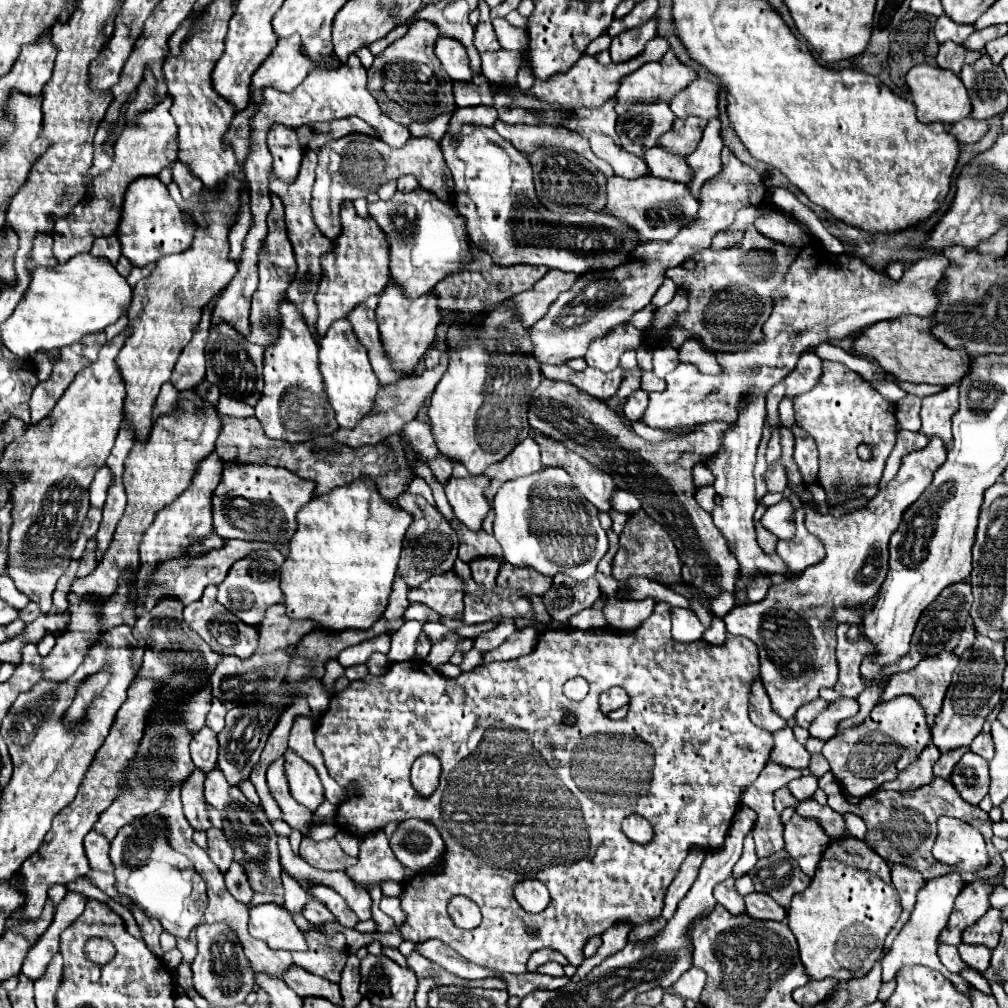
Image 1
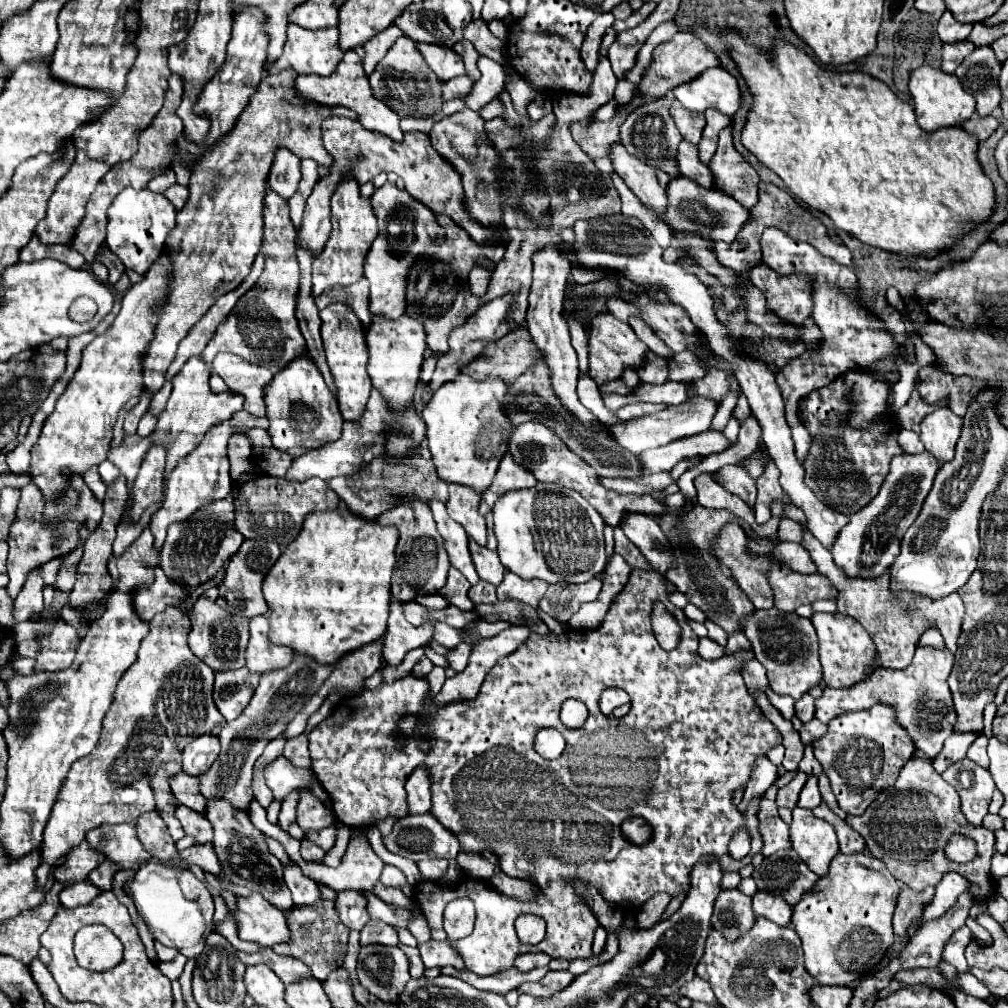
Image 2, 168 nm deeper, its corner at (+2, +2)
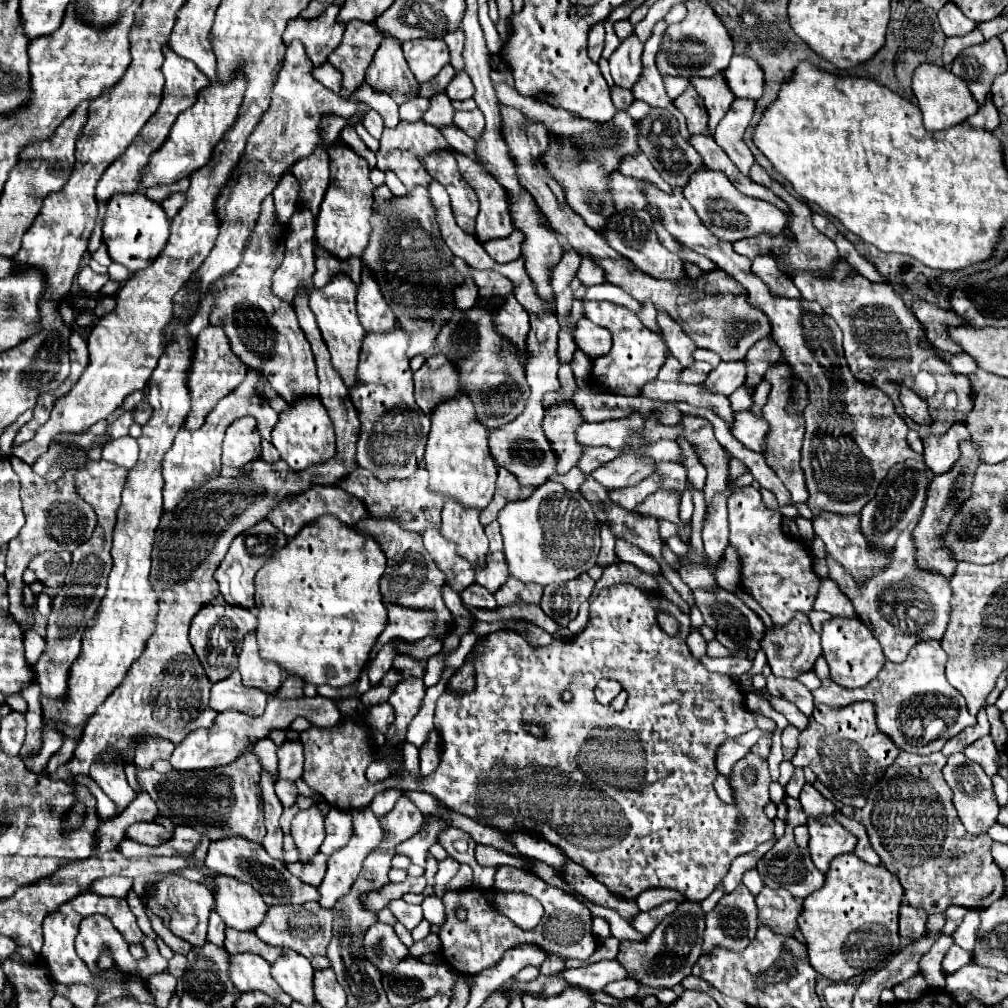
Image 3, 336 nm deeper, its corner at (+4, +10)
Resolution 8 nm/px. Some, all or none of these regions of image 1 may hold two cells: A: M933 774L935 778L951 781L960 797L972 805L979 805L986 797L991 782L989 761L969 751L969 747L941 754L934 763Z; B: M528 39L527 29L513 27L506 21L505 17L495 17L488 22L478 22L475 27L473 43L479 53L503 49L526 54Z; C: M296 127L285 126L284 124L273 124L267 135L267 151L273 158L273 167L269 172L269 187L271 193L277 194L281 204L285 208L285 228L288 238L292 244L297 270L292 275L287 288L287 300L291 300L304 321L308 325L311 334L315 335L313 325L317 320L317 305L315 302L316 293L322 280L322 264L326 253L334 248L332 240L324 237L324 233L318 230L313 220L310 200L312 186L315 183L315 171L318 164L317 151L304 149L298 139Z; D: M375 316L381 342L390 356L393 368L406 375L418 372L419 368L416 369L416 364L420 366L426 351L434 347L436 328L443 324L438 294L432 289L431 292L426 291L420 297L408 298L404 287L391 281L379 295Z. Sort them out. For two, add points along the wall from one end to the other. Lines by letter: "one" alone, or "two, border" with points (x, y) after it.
A: two, border (968, 751), (955, 763), (950, 774), (951, 780)
B: two, border (491, 21), (491, 26), (501, 48)
C: two, border (305, 149), (295, 177), (291, 181), (281, 179), (272, 168)
D: one

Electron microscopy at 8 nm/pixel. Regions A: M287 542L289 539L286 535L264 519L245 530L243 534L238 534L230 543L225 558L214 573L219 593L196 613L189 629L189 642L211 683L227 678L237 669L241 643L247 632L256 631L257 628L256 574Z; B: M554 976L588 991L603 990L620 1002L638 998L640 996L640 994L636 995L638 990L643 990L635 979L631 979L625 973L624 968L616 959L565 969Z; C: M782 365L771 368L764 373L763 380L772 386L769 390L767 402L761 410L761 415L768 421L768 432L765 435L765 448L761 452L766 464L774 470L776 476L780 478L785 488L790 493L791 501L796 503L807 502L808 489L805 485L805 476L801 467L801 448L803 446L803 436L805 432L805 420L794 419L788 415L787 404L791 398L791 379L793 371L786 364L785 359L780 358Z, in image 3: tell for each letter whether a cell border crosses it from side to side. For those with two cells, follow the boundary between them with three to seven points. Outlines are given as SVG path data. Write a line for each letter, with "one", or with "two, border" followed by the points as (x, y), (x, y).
A: two, border (219, 593), (229, 604), (239, 605), (255, 613)
B: two, border (628, 976), (610, 981), (603, 989)
C: one

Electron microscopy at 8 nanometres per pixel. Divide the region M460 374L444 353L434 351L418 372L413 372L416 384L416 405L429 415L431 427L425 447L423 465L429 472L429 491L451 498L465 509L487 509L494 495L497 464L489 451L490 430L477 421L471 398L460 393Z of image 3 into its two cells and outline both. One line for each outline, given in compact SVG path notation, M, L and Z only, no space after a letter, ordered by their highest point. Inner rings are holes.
M434 351L426 356L426 361L418 372L413 372L413 384L416 384L416 405L426 415L440 402L448 401L460 393L460 374L444 353Z
M459 393L429 415L431 427L425 447L423 465L429 472L429 491L451 498L465 509L487 509L494 495L497 464L489 451L490 430L477 421L471 398Z

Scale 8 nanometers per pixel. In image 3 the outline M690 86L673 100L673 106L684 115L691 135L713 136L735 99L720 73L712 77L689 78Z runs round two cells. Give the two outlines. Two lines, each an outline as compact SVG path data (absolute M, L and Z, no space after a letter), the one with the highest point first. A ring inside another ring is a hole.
M720 73L712 77L692 77L689 78L689 82L705 102L708 114L706 134L713 136L718 123L730 109L731 103L735 99L734 94L728 89L728 85Z
M692 85L673 100L673 106L684 115L689 134L705 135L707 133L708 114L705 102Z

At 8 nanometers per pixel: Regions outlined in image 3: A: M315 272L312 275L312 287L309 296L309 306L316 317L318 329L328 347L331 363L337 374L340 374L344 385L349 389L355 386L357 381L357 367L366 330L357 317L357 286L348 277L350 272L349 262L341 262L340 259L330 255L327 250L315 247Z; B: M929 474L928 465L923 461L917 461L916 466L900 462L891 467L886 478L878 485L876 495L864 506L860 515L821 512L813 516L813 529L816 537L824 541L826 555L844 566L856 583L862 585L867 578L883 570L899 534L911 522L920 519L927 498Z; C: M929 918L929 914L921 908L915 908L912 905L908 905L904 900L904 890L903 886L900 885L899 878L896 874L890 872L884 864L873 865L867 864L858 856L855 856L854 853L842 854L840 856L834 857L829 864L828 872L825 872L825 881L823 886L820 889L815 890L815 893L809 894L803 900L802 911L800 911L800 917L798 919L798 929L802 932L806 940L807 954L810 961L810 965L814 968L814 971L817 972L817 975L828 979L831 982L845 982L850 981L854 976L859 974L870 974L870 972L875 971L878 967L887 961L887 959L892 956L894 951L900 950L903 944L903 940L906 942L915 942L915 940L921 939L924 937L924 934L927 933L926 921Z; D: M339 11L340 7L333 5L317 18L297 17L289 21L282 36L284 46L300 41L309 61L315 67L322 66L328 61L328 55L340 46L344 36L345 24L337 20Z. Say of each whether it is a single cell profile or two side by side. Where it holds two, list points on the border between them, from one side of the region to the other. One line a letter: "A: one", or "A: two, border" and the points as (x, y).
A: two, border (347, 275), (339, 273), (322, 287), (313, 289)
B: two, border (859, 515), (859, 527), (867, 541), (868, 547), (871, 550), (887, 550), (889, 552)
C: two, border (904, 900), (898, 906), (897, 920), (898, 934), (902, 940)
D: one

